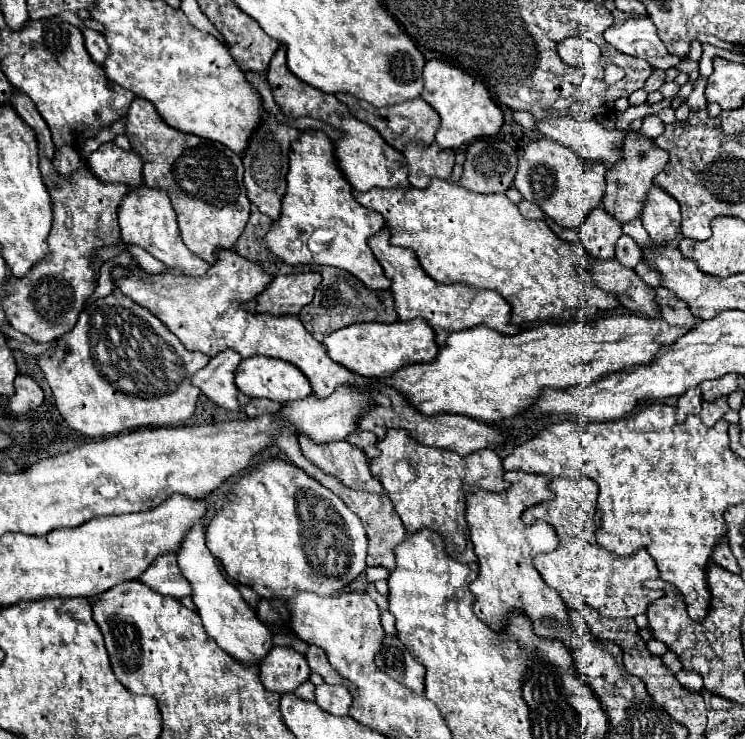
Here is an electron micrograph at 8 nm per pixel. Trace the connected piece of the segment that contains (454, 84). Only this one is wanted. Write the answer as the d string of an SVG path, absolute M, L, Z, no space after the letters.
M439 59L427 61L427 65L423 69L423 79L425 79L423 99L441 117L441 125L435 135L435 141L441 149L457 149L467 141L471 143L479 137L499 133L499 129L503 125L503 111L493 101L489 89L479 79L475 79L473 75L465 73L463 69L459 69L451 63L439 61Z

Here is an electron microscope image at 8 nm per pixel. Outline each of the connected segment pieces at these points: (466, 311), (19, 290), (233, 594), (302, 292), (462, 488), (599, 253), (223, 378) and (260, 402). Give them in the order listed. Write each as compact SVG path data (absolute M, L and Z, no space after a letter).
M385 225L383 231L379 231L377 235L369 239L369 247L375 253L377 261L383 265L385 275L391 277L391 293L395 297L395 311L401 321L409 321L415 317L425 319L433 327L439 347L445 345L451 333L463 331L475 325L487 325L503 335L513 335L521 331L521 327L509 323L511 307L497 291L479 291L479 289L475 291L475 289L465 289L463 285L443 285L443 283L433 281L419 265L415 251L407 247L391 245L389 235L391 235L389 227Z
M87 167L79 169L75 177L57 175L55 187L49 189L53 203L53 225L49 233L49 253L23 277L9 275L7 297L3 309L13 329L31 337L37 343L49 343L69 333L87 299L97 287L95 271L91 269L91 253L103 245L121 241L117 225L119 201L129 191L127 185L103 185Z
M201 523L195 525L195 529L191 529L185 541L181 543L181 549L177 551L177 563L181 573L193 587L191 597L197 605L197 611L207 635L213 637L215 643L221 649L225 649L225 653L235 657L239 663L259 667L263 657L273 647L273 633L255 617L255 611L251 611L251 607L243 601L239 589L231 585L221 573L215 557L205 545L205 529Z
M315 271L277 275L271 285L257 295L257 311L271 315L297 315L311 299L321 283Z
M391 429L387 437L377 443L377 449L381 455L369 461L371 475L385 487L405 531L417 533L423 527L431 529L461 553L469 545L469 525L465 521L467 495L479 489L499 493L509 487L503 481L501 459L493 449L461 457L453 451L419 445L403 429Z
M593 209L581 227L581 241L595 259L613 259L615 241L623 235L621 225L603 209Z
M231 349L221 351L199 373L195 373L195 377L191 377L191 381L211 401L215 401L217 405L221 405L225 409L235 411L235 409L239 409L239 403L237 403L237 389L233 383L233 375L235 375L239 361L241 361L239 353L235 353Z
M251 399L245 405L245 413L247 413L247 417L257 417L263 413L277 413L281 407L283 407L281 403L275 403L269 399Z

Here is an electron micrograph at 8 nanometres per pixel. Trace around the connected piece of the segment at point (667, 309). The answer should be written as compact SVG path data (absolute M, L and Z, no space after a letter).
M675 299L669 305L663 305L661 311L663 311L663 319L669 325L687 325L687 327L695 325L695 317L693 317L689 305L681 299Z

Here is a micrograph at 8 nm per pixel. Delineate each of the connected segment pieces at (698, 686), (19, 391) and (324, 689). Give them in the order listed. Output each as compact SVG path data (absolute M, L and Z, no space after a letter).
M679 671L675 673L675 679L679 681L679 685L691 693L701 693L703 689L703 679L697 675L697 673L691 673L691 671Z
M29 375L15 377L15 395L9 399L13 413L27 413L43 403L43 389Z
M323 683L323 685L315 687L315 703L323 711L327 711L331 715L343 717L343 715L349 713L349 707L353 703L353 697L341 685L327 685L327 683Z

